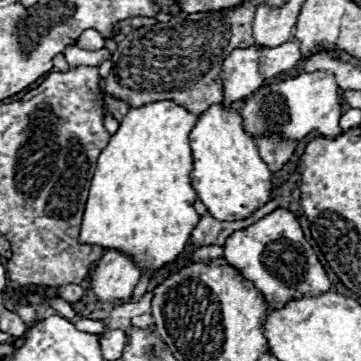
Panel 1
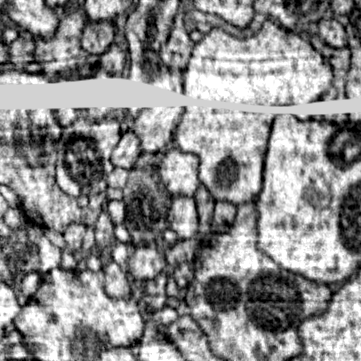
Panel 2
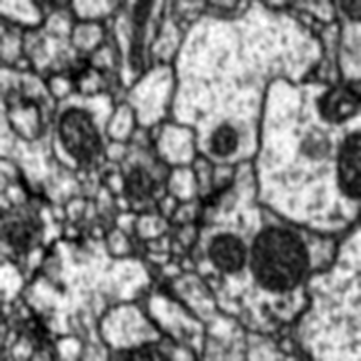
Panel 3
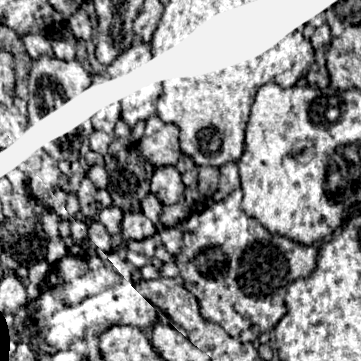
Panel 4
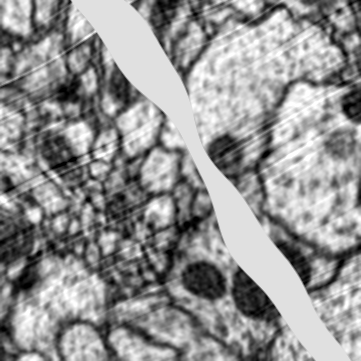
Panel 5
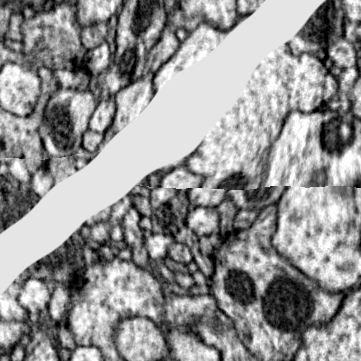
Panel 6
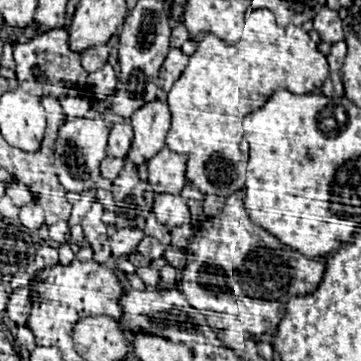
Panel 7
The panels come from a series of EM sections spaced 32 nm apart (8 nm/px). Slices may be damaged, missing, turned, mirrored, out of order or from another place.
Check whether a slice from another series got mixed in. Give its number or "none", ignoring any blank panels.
1

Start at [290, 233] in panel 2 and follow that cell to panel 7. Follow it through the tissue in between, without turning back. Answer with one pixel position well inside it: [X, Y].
[319, 166]

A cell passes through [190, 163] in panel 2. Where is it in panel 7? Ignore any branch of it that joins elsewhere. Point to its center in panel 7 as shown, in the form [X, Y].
[167, 171]

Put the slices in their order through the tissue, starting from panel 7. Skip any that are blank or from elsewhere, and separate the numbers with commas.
7, 6, 5, 4, 3, 2

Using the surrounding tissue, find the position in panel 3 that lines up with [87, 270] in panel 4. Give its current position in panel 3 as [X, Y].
[82, 252]

